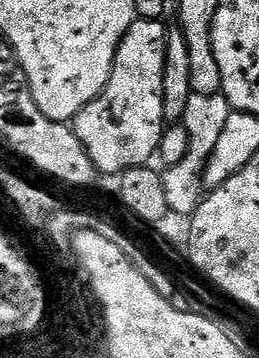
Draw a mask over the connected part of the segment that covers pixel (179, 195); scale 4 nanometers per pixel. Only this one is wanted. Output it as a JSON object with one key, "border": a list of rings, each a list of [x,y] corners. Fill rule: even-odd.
{"border":[[[196,95],[189,97],[189,105],[185,105],[185,113],[181,120],[181,127],[187,130],[185,134],[185,150],[179,157],[178,163],[172,163],[162,172],[165,185],[165,201],[168,212],[172,216],[184,215],[190,217],[195,214],[204,194],[203,170],[209,161],[218,138],[225,130],[225,121],[229,121],[233,108],[222,95]]]}

